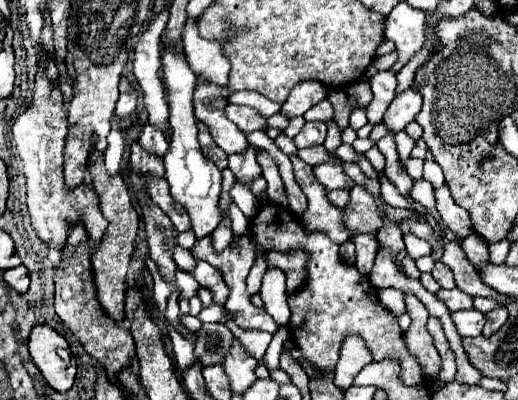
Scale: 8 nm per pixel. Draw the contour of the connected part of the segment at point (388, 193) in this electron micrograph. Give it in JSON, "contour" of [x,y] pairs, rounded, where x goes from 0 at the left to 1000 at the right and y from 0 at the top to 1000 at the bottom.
{"contour":[[[745,440],[734,445],[734,460],[737,460],[737,495],[741,495],[753,515],[764,515],[764,520],[799,520],[799,505],[792,505],[792,500],[780,495],[776,485],[768,485],[764,465],[761,465]]]}

